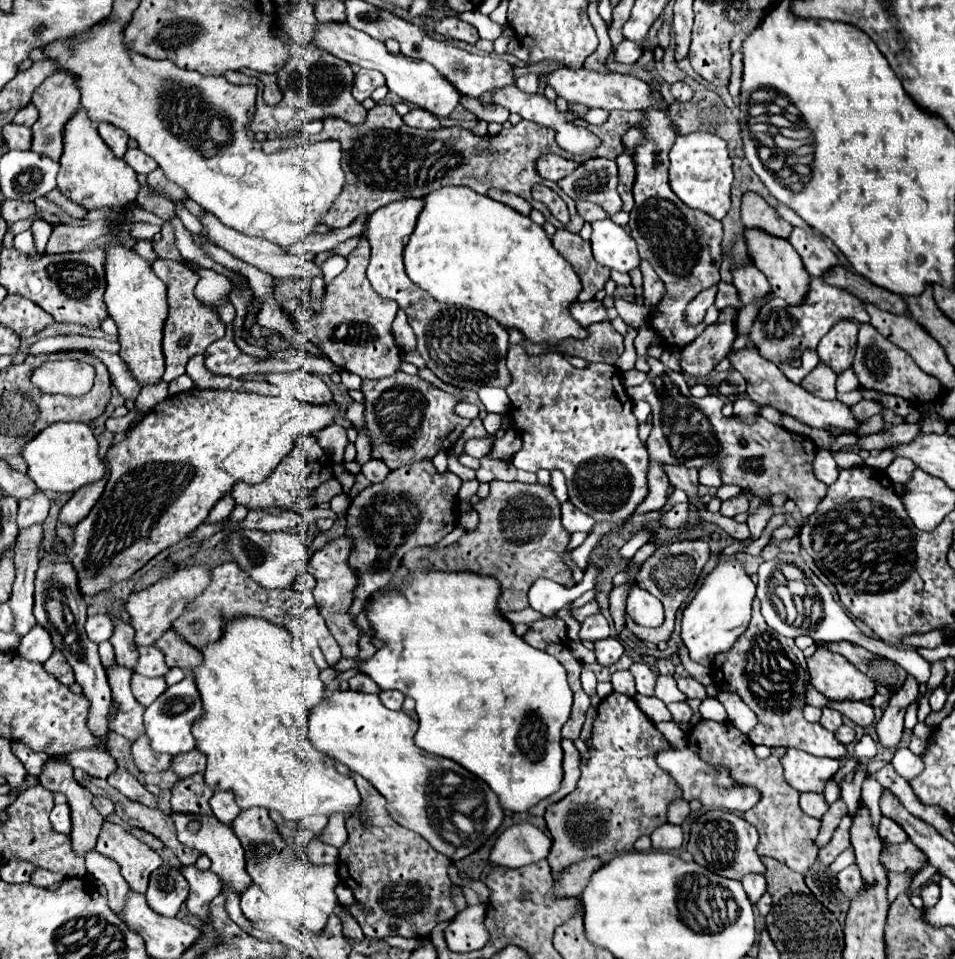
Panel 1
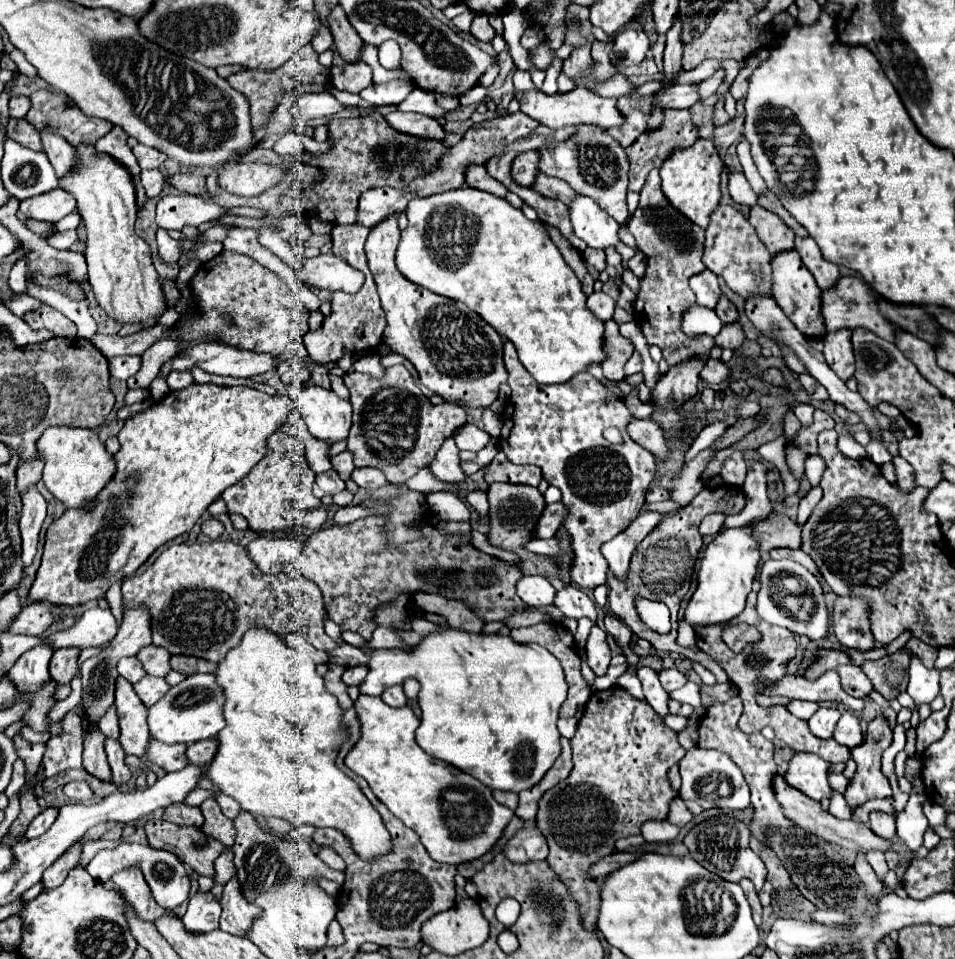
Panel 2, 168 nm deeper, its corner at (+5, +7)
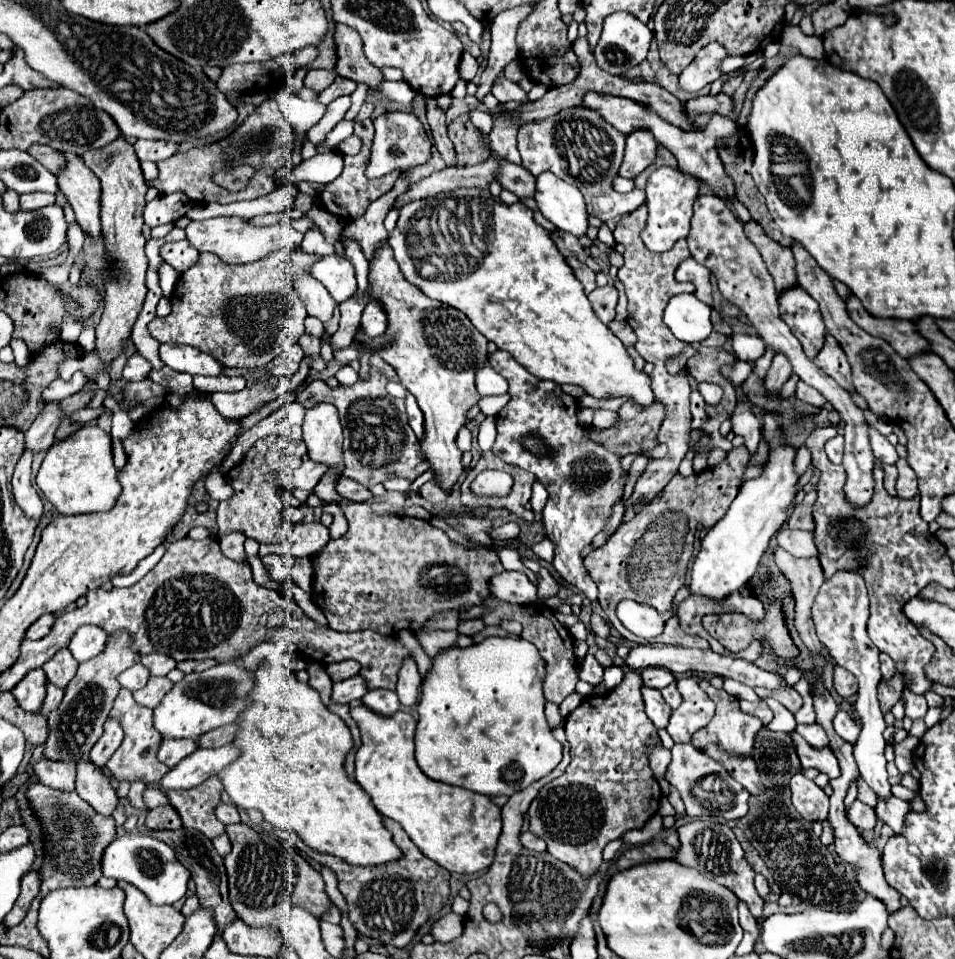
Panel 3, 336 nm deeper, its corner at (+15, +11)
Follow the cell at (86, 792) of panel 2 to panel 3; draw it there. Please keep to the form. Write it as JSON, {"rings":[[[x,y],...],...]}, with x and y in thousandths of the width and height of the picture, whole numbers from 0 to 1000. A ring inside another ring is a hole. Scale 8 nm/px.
{"rings":[[[41,792],[35,797],[37,807],[43,818],[58,824],[76,824],[79,822],[79,797],[76,795],[58,795],[58,792]]]}

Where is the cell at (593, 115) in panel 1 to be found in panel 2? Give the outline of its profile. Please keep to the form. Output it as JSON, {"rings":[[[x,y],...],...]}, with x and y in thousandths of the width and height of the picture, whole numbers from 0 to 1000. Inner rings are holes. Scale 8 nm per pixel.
{"rings":[[[602,90],[598,96],[594,98],[579,98],[573,100],[566,94],[556,94],[556,96],[539,96],[539,104],[546,106],[546,115],[564,125],[569,131],[573,133],[590,133],[590,131],[604,131],[604,129],[623,129],[629,133],[644,133],[648,129],[652,129],[652,119],[646,113],[646,104],[640,102],[631,102],[610,90]]]}

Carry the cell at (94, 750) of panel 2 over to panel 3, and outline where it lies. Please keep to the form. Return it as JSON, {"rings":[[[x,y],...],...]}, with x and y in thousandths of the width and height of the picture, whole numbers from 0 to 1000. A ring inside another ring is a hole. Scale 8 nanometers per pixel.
{"rings":[[[93,792],[81,795],[81,815],[79,824],[87,834],[91,834],[108,851],[116,851],[123,840],[123,826],[118,824],[114,811]]]}

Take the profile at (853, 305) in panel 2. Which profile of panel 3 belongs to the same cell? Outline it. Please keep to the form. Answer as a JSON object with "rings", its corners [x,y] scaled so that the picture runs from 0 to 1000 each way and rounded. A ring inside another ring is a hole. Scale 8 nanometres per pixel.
{"rings":[[[889,307],[885,317],[887,317],[889,332],[899,342],[904,342],[906,346],[910,346],[910,348],[914,348],[918,352],[929,355],[941,371],[952,373],[956,369],[973,365],[971,355],[960,346],[956,336],[952,336],[952,334],[937,334],[937,332],[918,332],[918,330],[910,327],[904,321],[902,313],[895,307]]]}

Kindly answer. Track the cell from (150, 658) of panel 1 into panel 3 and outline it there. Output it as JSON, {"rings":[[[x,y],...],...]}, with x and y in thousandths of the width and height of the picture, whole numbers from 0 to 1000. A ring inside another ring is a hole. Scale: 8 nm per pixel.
{"rings":[[[152,682],[146,686],[146,690],[158,701],[158,705],[173,705],[177,699],[183,697],[183,688],[173,682]]]}

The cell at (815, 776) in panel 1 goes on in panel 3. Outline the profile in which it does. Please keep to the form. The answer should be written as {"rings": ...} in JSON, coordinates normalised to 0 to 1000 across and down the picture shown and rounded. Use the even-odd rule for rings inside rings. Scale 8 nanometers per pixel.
{"rings":[[[835,805],[828,815],[828,834],[832,845],[847,857],[851,855],[864,855],[868,847],[868,832],[866,828],[847,811],[841,809],[841,805]]]}

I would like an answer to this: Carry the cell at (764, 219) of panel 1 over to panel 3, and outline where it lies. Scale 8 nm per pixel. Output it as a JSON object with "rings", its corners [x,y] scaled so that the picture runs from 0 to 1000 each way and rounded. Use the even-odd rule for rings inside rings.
{"rings":[[[784,229],[778,234],[782,248],[791,254],[791,259],[795,261],[795,265],[799,267],[805,286],[812,292],[812,300],[814,304],[820,304],[828,298],[835,298],[835,288],[832,288],[832,271],[828,265],[828,259],[818,257],[816,252],[812,252],[809,248],[805,248],[799,238],[791,231]]]}

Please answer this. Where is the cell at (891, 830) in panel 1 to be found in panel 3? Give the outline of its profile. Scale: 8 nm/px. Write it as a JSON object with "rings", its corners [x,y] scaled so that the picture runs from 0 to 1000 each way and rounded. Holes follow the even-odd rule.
{"rings":[[[895,834],[893,840],[889,843],[889,855],[902,865],[914,865],[918,851],[916,851],[916,845],[912,840]]]}

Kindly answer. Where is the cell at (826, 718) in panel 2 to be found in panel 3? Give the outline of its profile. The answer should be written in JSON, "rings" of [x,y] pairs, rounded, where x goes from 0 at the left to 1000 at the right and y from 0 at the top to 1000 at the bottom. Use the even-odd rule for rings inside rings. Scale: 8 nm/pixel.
{"rings":[[[851,753],[851,755],[837,755],[835,757],[835,763],[851,778],[851,780],[862,780],[868,776],[866,772],[866,765],[862,761],[862,757],[858,753]]]}

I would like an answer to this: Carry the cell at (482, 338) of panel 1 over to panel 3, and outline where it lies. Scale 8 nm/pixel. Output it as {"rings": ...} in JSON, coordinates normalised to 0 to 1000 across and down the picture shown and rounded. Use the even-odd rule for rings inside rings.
{"rings":[[[407,252],[395,257],[386,279],[388,313],[397,315],[405,327],[403,352],[407,355],[397,371],[409,380],[420,400],[437,415],[445,434],[445,457],[441,459],[443,475],[449,480],[464,509],[474,509],[483,494],[483,469],[476,463],[479,450],[489,440],[489,430],[504,411],[497,405],[497,390],[510,377],[510,352],[491,336],[491,332],[470,317],[445,309],[428,296],[414,269]]]}

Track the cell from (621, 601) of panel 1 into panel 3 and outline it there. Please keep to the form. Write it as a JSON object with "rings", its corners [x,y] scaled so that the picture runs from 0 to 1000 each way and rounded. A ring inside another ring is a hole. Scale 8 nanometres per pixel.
{"rings":[[[625,640],[619,642],[619,657],[621,657],[625,663],[634,665],[634,667],[638,667],[638,663],[640,663],[640,659],[638,659],[638,651],[636,651],[629,642],[625,642]]]}

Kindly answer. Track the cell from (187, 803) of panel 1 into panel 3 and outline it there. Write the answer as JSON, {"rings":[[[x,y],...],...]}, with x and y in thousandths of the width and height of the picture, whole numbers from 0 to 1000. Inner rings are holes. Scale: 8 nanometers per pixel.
{"rings":[[[175,838],[175,840],[166,840],[166,843],[156,845],[152,861],[156,865],[187,865],[190,853],[183,847],[183,843],[179,838]]]}

